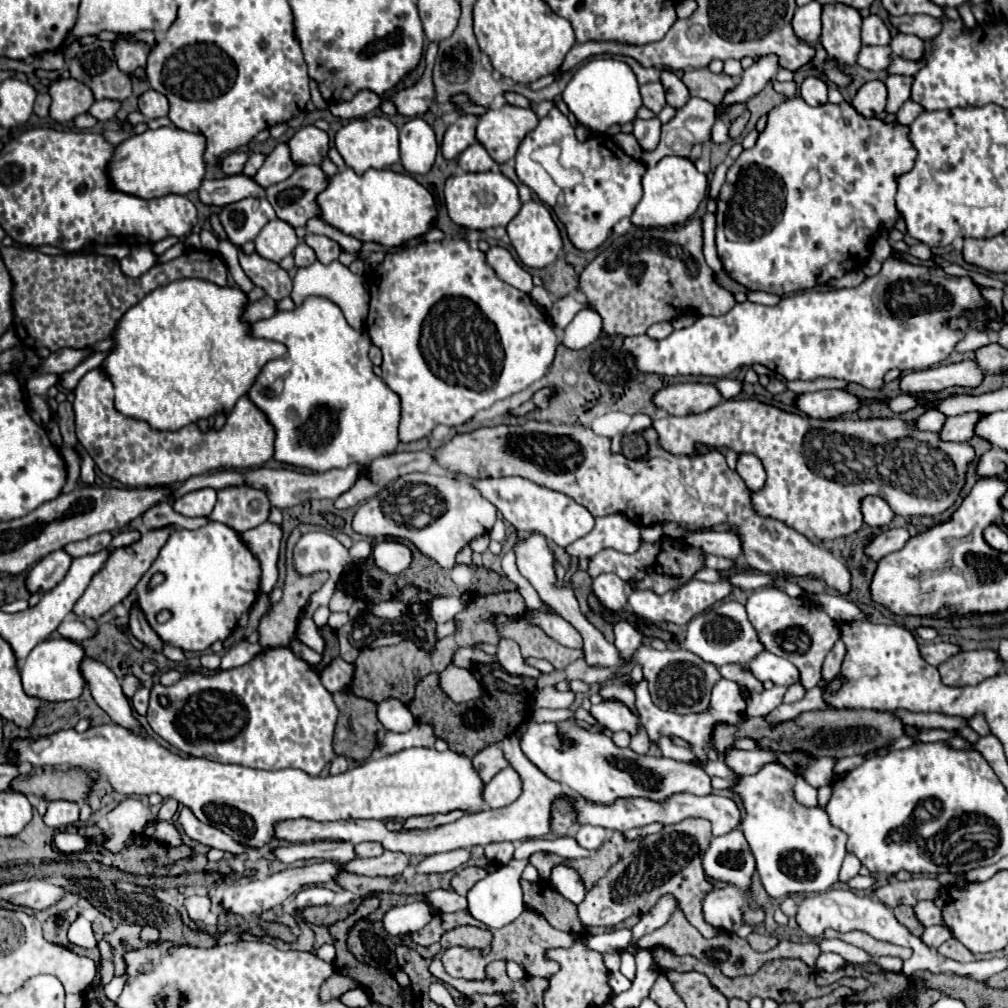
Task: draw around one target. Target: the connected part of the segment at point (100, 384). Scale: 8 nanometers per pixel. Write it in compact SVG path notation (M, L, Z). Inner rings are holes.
M104 367L88 371L74 389L76 435L98 469L128 487L180 485L188 477L214 469L244 469L264 465L274 453L274 431L262 411L244 395L228 413L222 429L200 431L198 423L178 431L158 431L146 421L128 417L114 407L114 385Z

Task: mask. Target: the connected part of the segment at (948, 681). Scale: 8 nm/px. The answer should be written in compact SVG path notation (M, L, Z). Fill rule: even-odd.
M962 651L948 661L944 661L938 671L944 685L964 687L978 685L980 681L994 677L1002 669L1002 661L998 661L996 651Z

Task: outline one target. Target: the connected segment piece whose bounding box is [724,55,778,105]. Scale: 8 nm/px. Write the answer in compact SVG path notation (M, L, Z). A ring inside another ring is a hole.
M768 55L754 61L752 67L744 69L740 75L740 81L728 89L728 97L724 97L724 105L736 105L736 101L744 101L744 105L756 97L766 83L776 75L778 71L778 57Z

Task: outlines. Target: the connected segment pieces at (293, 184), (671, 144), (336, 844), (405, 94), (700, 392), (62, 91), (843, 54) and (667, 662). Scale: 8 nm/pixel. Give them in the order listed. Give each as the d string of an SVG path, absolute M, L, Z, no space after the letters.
M306 165L306 167L296 169L296 173L292 173L292 177L288 177L286 181L270 185L266 189L266 197L270 205L274 207L276 215L296 229L296 227L306 227L306 223L312 217L320 217L320 205L316 205L316 197L326 187L328 187L328 175L318 165Z
M692 97L682 109L676 111L674 119L662 125L660 143L654 151L644 151L642 161L654 167L666 155L688 157L692 145L710 141L710 127L716 121L716 109L712 103Z
M312 841L292 843L288 847L274 847L274 857L282 863L294 863L298 859L320 859L320 861L354 861L356 851L348 841Z
M435 42L430 43L425 53L426 68L424 77L420 79L420 83L416 83L414 87L396 91L390 97L386 97L388 101L392 101L396 105L396 109L398 109L400 115L406 115L406 117L424 115L430 109L430 105L434 103L432 71L437 53L438 44Z
M674 383L666 385L652 397L658 409L666 409L670 415L692 415L716 407L722 401L714 385L706 383Z
M60 79L50 87L50 97L52 97L52 105L50 105L50 117L58 123L62 121L70 121L82 113L86 113L92 103L96 101L92 97L92 89L88 89L88 85L84 85L82 81L76 79Z
M832 3L832 5L822 5L822 45L828 51L830 59L838 59L844 65L854 65L856 63L856 55L860 51L860 23L862 17L856 9L852 9L850 5L840 5L840 3Z
M644 645L634 653L634 659L644 665L644 677L648 679L654 705L666 711L682 713L682 715L704 711L710 701L710 691L714 683L720 679L720 673L714 665L702 661L694 653L688 653L686 649L680 649L680 647L656 651Z

